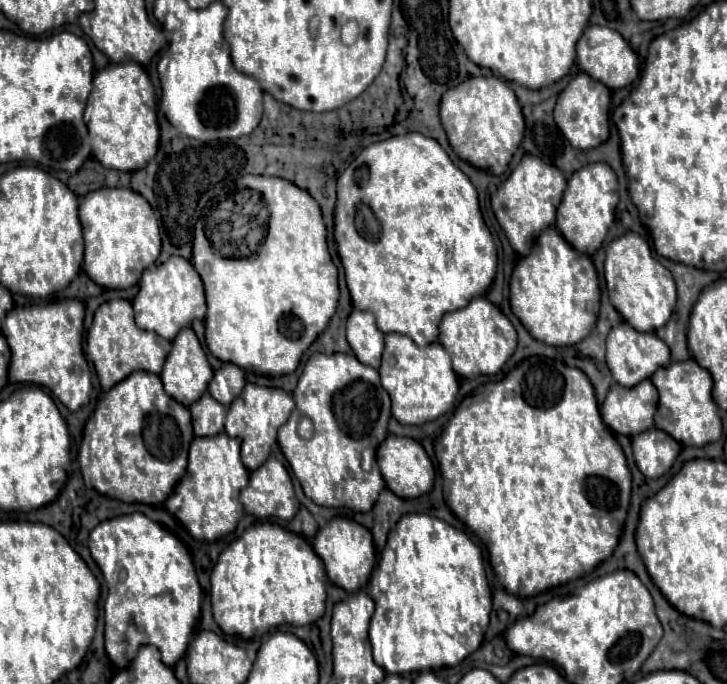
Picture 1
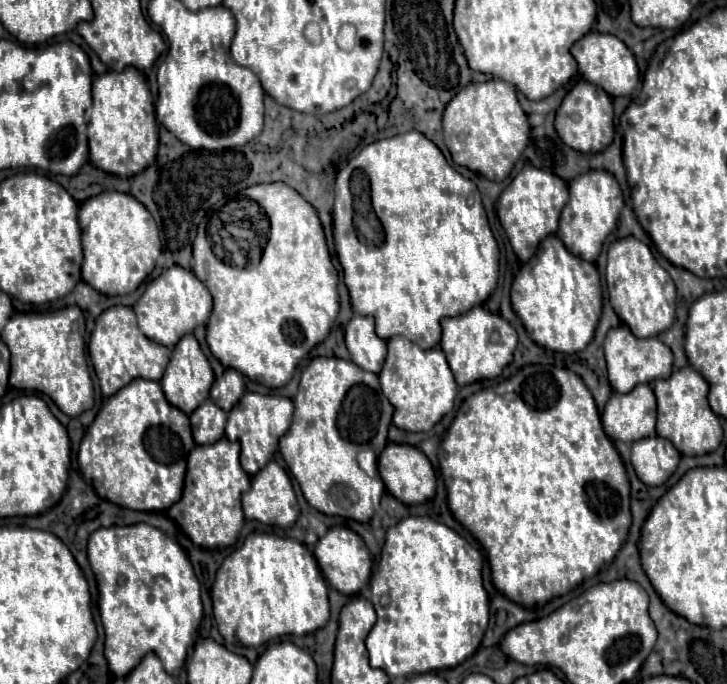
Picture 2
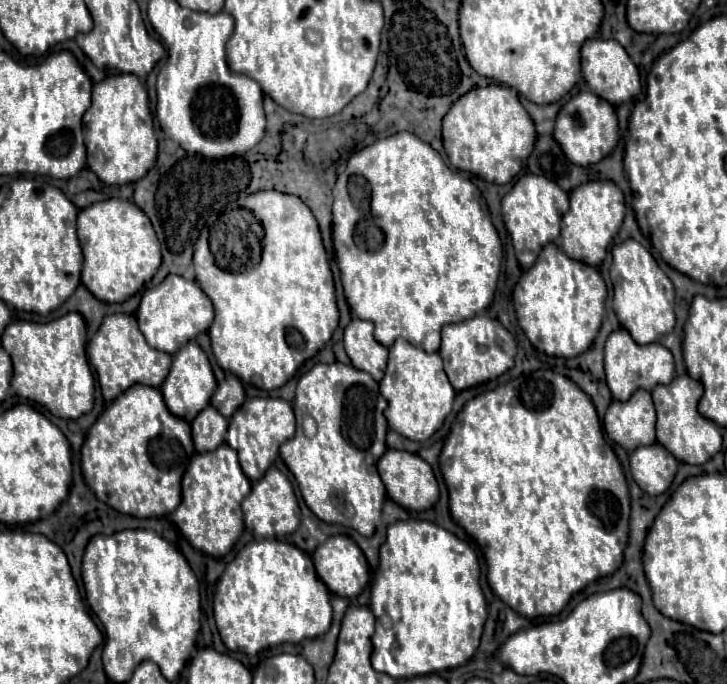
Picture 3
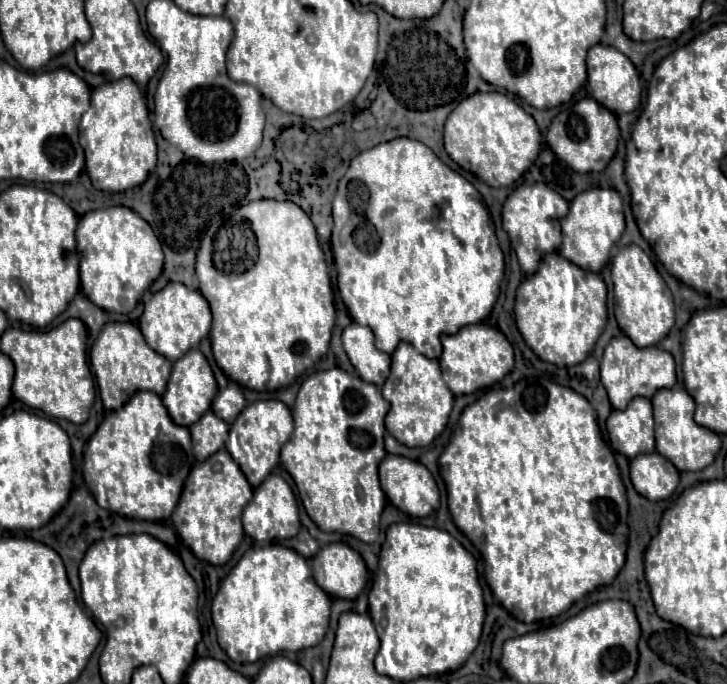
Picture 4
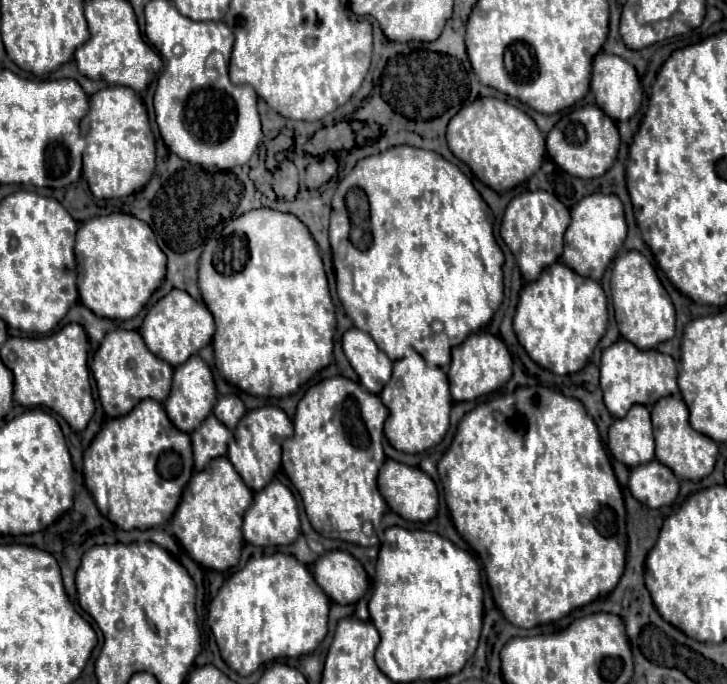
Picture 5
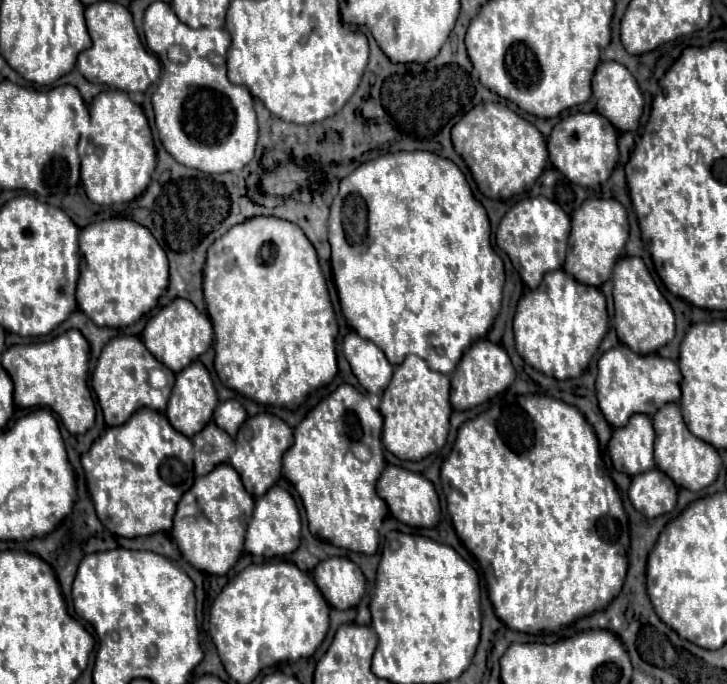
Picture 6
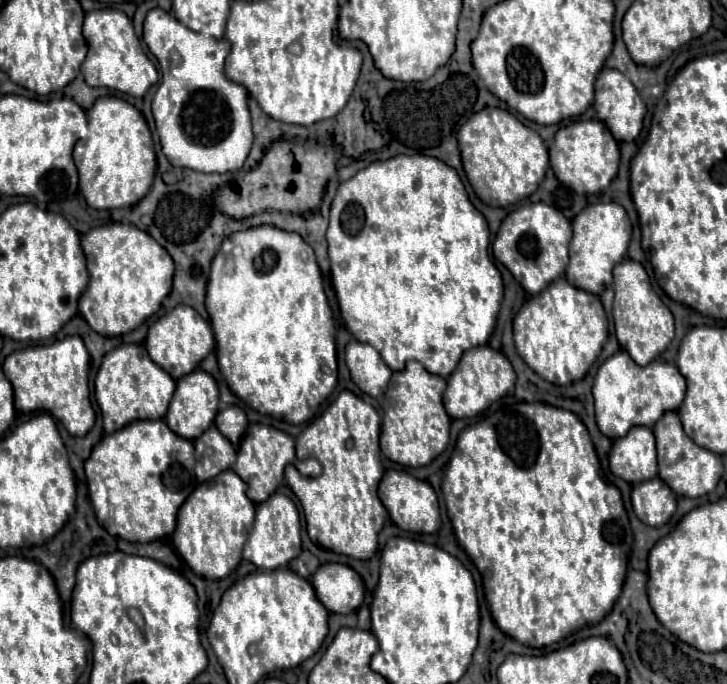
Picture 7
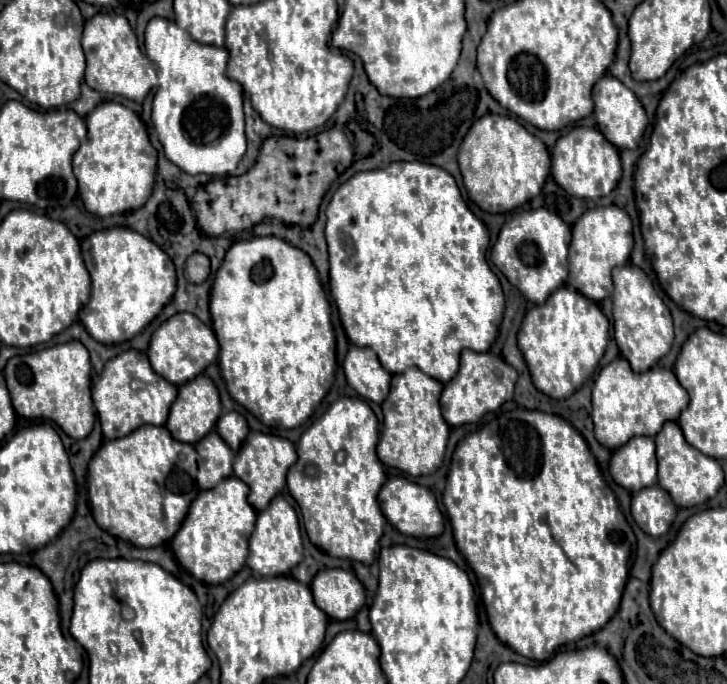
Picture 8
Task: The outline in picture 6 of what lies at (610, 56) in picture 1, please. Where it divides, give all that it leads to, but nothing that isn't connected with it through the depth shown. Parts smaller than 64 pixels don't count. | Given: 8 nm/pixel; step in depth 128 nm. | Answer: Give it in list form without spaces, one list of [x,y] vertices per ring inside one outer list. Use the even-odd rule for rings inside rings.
[[[602,62],[596,68],[596,74],[592,78],[592,90],[594,90],[594,96],[598,100],[596,110],[604,118],[608,118],[610,124],[618,132],[630,132],[630,130],[638,128],[640,116],[642,116],[642,110],[644,110],[644,98],[642,98],[642,92],[638,88],[634,76],[622,64],[618,64],[618,62]]]

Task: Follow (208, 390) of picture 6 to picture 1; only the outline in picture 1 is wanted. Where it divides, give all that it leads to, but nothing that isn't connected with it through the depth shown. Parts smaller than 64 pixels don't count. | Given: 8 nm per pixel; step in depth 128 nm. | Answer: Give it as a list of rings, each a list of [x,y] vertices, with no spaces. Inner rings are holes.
[[[192,328],[180,330],[176,340],[172,340],[172,352],[168,354],[168,358],[164,362],[164,370],[162,370],[160,378],[162,378],[166,394],[172,396],[176,402],[180,402],[184,406],[194,404],[206,392],[208,382],[212,380],[212,368],[210,368],[208,358],[206,358],[206,354],[202,350],[202,344],[198,342]]]

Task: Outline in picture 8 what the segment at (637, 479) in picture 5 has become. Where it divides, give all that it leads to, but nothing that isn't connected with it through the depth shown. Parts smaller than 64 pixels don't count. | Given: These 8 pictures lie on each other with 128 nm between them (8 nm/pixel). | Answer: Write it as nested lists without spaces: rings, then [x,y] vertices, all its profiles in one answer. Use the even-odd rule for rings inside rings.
[[[660,486],[644,488],[632,496],[632,518],[648,536],[668,532],[676,516],[676,506]]]

